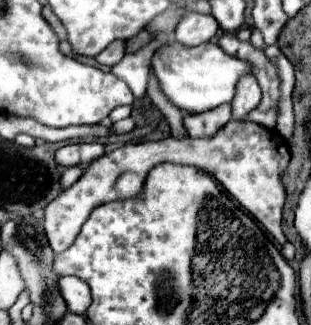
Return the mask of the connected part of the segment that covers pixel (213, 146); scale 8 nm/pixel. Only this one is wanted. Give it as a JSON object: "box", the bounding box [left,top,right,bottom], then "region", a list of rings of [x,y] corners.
{"box":[44,120,290,254],"region":[[[230,120],[216,136],[212,138],[166,138],[160,142],[142,142],[142,144],[128,144],[110,154],[94,160],[82,178],[64,190],[58,198],[54,198],[44,210],[44,230],[50,248],[54,254],[62,254],[68,250],[78,236],[82,224],[90,216],[90,212],[116,198],[132,198],[142,190],[146,174],[162,162],[194,166],[202,172],[214,176],[239,204],[254,219],[262,224],[264,230],[272,234],[278,244],[288,242],[280,220],[282,220],[282,206],[286,200],[284,184],[280,182],[280,174],[286,170],[290,160],[288,142],[276,132],[268,130],[256,122],[238,122]]]}

